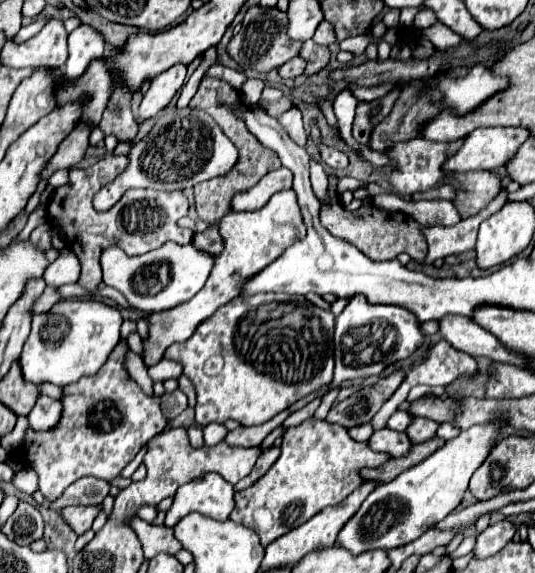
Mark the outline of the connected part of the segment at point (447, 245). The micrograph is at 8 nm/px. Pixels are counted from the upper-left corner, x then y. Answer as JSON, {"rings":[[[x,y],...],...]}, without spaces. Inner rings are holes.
{"rings":[[[506,188],[476,216],[470,216],[466,220],[460,220],[456,226],[436,226],[436,228],[422,228],[422,234],[428,242],[428,254],[423,264],[432,264],[438,258],[450,256],[450,254],[460,254],[474,250],[476,236],[478,236],[478,226],[484,218],[488,218],[492,212],[496,212],[508,198]]]}

